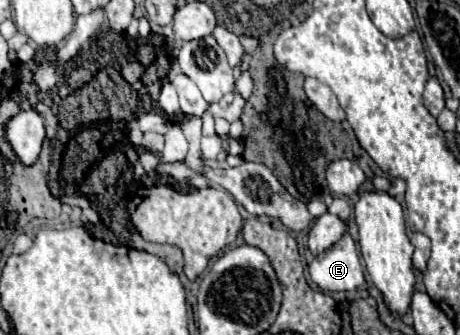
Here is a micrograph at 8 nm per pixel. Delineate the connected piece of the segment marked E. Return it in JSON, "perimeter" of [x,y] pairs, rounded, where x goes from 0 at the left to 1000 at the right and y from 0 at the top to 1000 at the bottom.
{"perimeter":[[[757,696],[713,749],[687,761],[670,809],[700,869],[761,869],[791,845],[774,725]]]}

